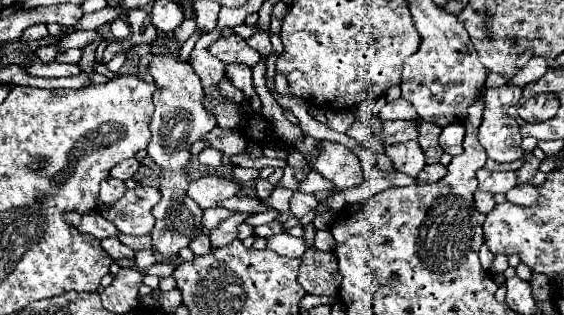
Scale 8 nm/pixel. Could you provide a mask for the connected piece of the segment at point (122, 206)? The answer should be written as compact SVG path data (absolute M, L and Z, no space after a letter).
M139 184L137 188L127 190L111 208L105 208L97 200L97 212L103 214L109 222L113 222L119 232L145 236L153 230L155 218L151 214L151 208L159 202L159 198L161 192L157 188Z

